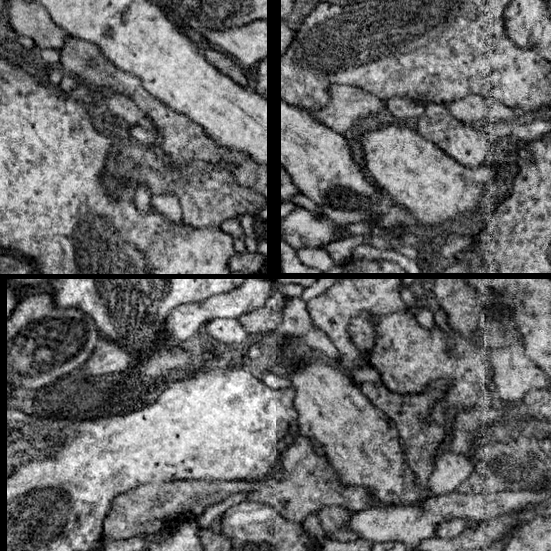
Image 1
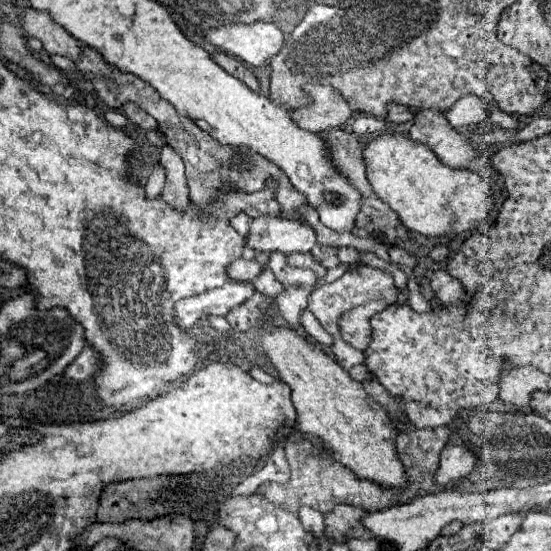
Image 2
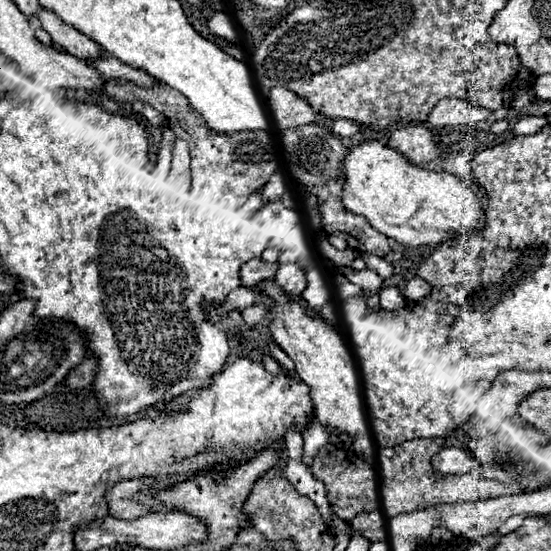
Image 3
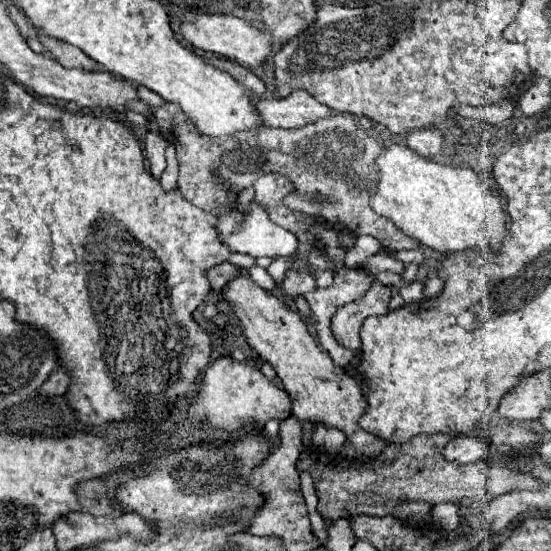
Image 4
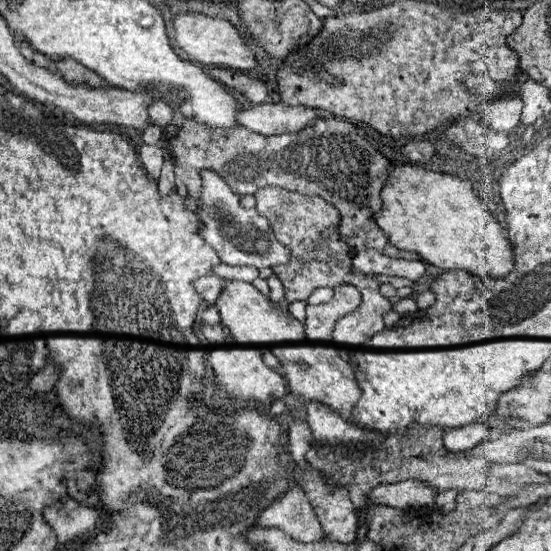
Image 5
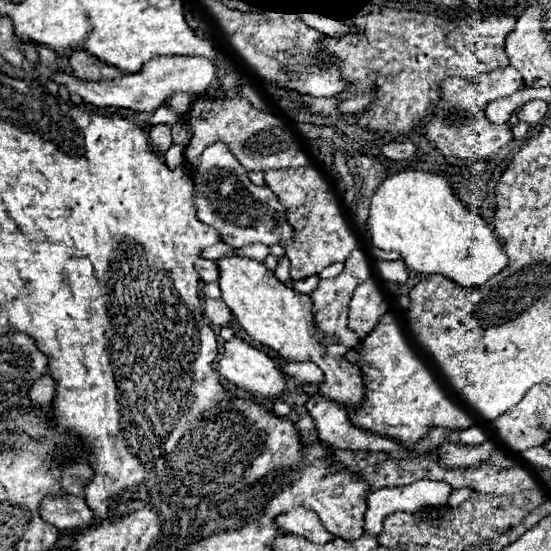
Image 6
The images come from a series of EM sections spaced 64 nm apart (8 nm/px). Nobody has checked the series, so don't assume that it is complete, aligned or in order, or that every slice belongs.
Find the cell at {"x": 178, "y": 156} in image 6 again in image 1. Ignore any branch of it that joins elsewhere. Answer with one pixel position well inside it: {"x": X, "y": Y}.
{"x": 168, "y": 206}

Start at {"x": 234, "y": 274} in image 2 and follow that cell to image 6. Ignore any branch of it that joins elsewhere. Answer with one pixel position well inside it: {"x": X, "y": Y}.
{"x": 208, "y": 270}

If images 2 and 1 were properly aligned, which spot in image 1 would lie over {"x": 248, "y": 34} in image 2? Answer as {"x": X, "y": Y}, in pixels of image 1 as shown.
{"x": 239, "y": 32}

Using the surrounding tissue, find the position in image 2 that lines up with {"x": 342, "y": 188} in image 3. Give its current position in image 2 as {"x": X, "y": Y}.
{"x": 370, "y": 184}

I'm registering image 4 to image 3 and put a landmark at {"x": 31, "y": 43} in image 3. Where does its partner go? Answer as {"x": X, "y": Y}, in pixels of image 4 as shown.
{"x": 23, "y": 50}

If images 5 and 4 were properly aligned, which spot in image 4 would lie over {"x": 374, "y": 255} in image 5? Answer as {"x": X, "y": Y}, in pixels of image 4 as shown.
{"x": 374, "y": 242}

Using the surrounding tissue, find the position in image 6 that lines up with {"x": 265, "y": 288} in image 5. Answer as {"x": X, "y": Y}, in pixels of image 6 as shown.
{"x": 274, "y": 268}

